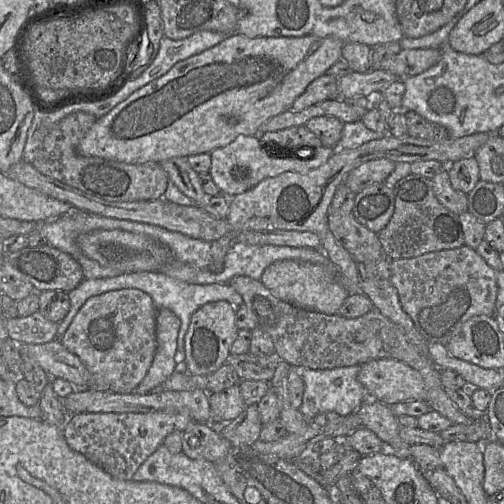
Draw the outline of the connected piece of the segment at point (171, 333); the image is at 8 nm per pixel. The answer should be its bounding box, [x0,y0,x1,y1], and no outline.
[133,310,180,395]

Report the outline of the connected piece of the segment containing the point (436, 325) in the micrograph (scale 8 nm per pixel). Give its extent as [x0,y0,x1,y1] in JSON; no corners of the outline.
[390,245,498,346]

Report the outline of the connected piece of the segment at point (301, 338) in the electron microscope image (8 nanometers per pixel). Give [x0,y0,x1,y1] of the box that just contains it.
[228,276,473,425]

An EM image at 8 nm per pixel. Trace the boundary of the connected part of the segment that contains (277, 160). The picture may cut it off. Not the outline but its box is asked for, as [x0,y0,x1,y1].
[209,135,335,197]

